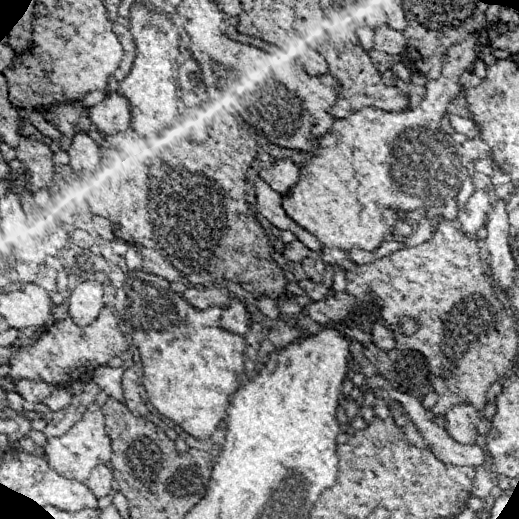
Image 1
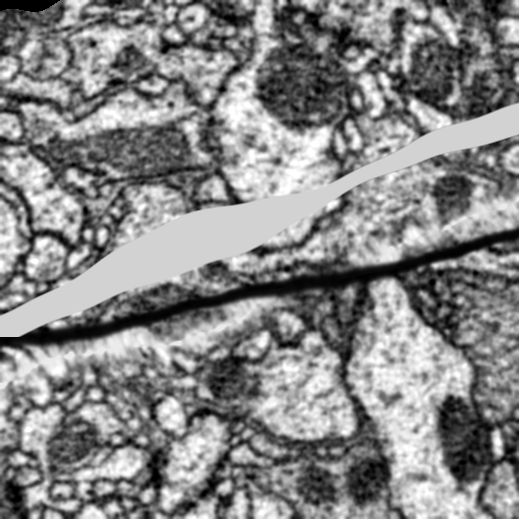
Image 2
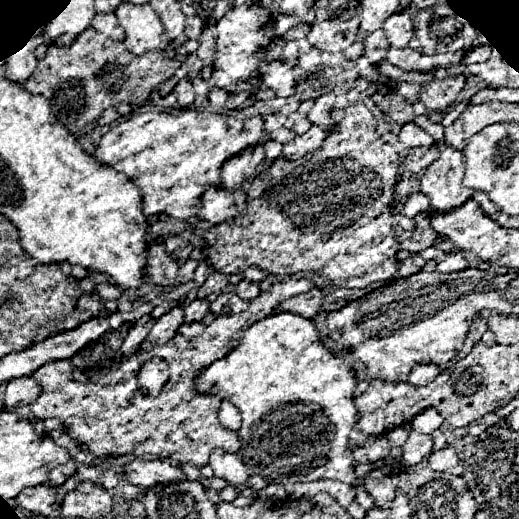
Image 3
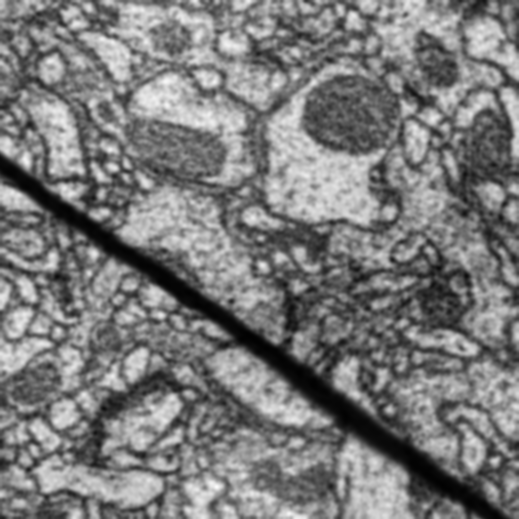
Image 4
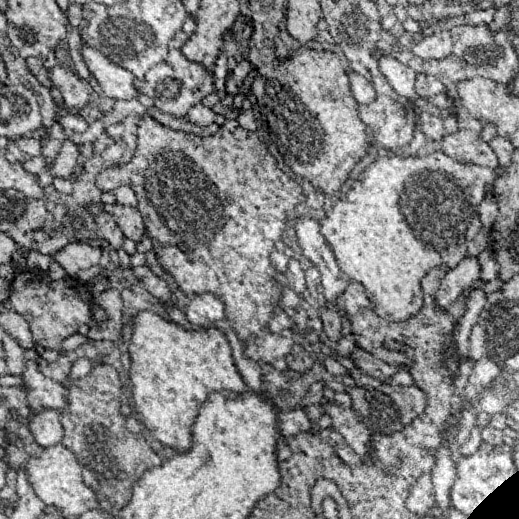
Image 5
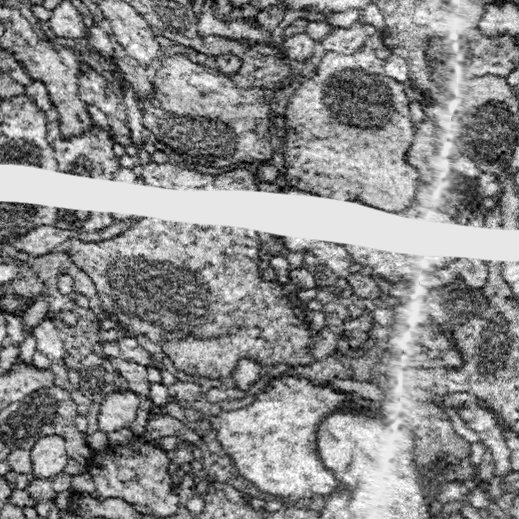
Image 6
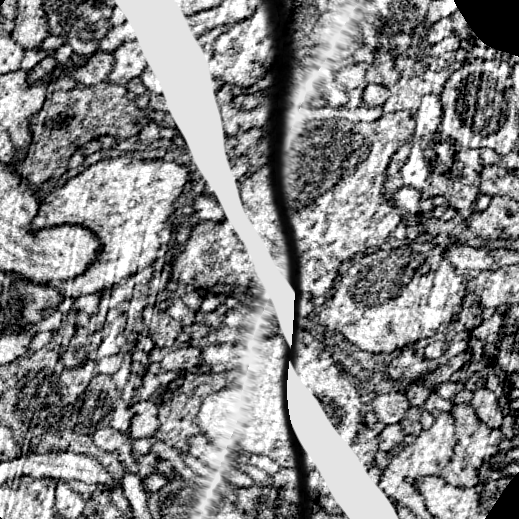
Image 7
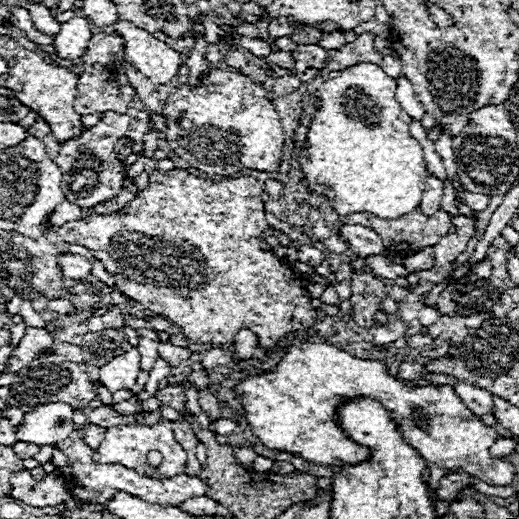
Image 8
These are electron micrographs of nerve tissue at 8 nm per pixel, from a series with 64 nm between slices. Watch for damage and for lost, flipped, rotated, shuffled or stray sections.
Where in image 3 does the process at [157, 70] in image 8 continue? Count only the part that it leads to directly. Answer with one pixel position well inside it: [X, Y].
[508, 330]

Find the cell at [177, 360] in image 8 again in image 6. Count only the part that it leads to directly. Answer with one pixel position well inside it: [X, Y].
[181, 392]

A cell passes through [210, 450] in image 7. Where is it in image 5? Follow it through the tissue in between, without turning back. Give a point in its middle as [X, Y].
[467, 273]

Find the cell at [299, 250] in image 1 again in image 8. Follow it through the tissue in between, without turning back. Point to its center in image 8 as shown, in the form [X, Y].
[307, 254]

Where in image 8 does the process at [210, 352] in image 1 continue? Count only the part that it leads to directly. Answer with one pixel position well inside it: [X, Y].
[293, 409]

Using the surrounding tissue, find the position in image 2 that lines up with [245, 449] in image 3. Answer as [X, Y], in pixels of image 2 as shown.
[349, 104]

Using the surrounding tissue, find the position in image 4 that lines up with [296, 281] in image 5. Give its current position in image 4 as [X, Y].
[291, 266]

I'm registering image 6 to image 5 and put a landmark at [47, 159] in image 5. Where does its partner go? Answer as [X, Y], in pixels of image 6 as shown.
[32, 348]

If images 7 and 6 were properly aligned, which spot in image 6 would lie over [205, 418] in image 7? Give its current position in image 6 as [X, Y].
[405, 199]

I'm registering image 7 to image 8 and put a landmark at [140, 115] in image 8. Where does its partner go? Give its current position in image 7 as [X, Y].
[457, 243]

